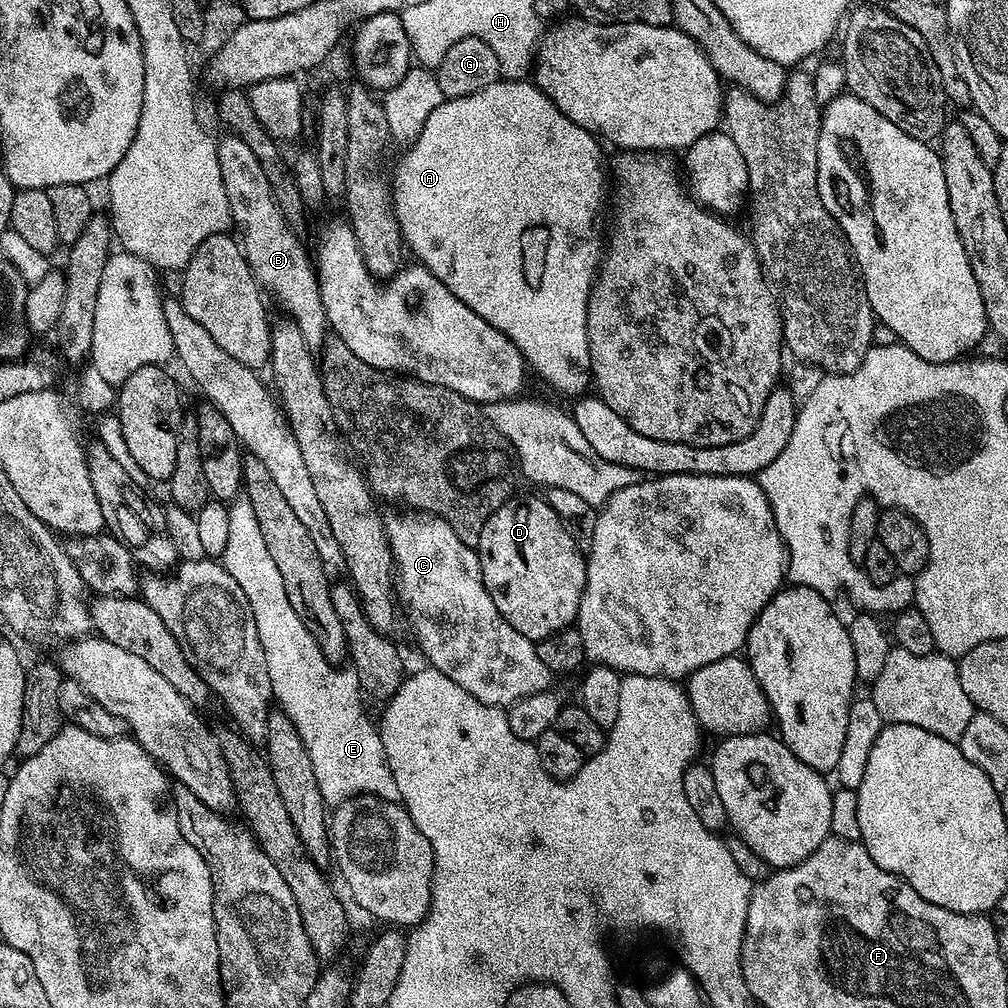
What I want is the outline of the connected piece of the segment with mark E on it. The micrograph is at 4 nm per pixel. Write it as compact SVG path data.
M237 498L228 504L228 513L230 535L226 541L222 563L230 578L234 578L238 586L242 586L242 594L246 594L250 602L250 610L258 626L258 638L266 654L266 670L270 674L270 686L275 703L279 711L286 713L290 722L298 726L298 734L302 734L302 742L306 742L306 754L310 754L314 778L318 778L318 790L322 790L325 805L335 806L357 794L399 801L398 782L394 782L394 774L388 765L386 750L382 746L377 725L364 713L364 708L360 705L360 679L351 667L337 667L331 664L324 657L318 642L314 642L310 630L306 630L302 618L294 614L294 606L290 606L290 598L286 598L286 586L282 586L282 574L278 574L278 566L274 566L274 558L270 558L266 538L262 538L262 526L258 526L254 506L246 498Z

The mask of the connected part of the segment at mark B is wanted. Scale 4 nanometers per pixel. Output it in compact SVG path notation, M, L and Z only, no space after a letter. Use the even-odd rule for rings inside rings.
M231 134L219 137L216 153L218 154L218 170L222 170L222 186L226 186L226 198L228 209L232 212L231 223L240 227L239 239L242 241L244 256L248 259L248 265L256 276L256 283L268 288L276 295L278 303L284 307L283 315L291 318L302 330L302 338L306 338L309 346L323 345L330 335L326 310L322 306L322 294L320 282L316 279L316 269L313 257L300 245L301 237L286 222L278 202L274 202L274 194L270 190L270 182L266 182L266 174L262 170L258 158L254 158L254 150L242 142L242 138Z

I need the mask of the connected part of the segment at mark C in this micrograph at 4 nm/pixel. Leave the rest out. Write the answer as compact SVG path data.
M425 511L408 515L412 516L387 517L384 530L392 551L394 592L407 623L408 620L412 623L412 632L428 659L425 661L446 674L446 678L458 682L481 706L511 706L530 694L549 691L548 683L554 680L554 673L546 670L546 665L538 659L535 643L518 634L502 618L498 606L494 606L494 598L490 598L482 582L479 551L462 542L455 529L440 516Z

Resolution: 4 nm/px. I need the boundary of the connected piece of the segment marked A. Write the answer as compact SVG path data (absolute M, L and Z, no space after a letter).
M501 78L501 79L499 79L499 80L497 80L497 81L496 81L496 83L495 83L495 84L491 84L491 85L490 85L490 86L486 86L486 87L485 87L485 88L483 88L483 89L482 89L482 90L478 90L478 91L477 91L477 92L475 92L475 93L474 93L474 94L470 94L470 95L469 95L469 96L459 96L459 97L458 97L458 98L454 98L454 99L453 99L453 100L449 100L449 99L445 99L445 101L444 101L444 103L443 103L443 104L441 104L441 105L440 105L440 106L438 106L438 108L437 108L437 109L436 109L436 110L434 110L434 112L433 112L433 113L432 113L432 114L430 114L430 116L429 116L429 117L428 117L428 118L426 118L426 122L425 122L425 126L424 126L424 129L423 129L423 130L422 130L422 131L421 131L421 133L420 133L420 134L418 134L418 136L417 136L417 138L416 138L416 140L414 140L414 141L413 141L413 142L412 142L412 143L409 143L409 144L408 144L408 145L407 145L407 148L406 148L406 150L408 150L408 153L406 153L406 154L405 154L405 156L404 156L404 157L402 157L402 158L401 158L401 160L400 160L400 165L398 165L398 166L397 166L397 168L396 168L396 173L394 173L394 174L393 174L393 173L391 173L391 176L390 176L390 183L391 183L391 185L392 185L392 209L394 209L394 211L395 211L395 212L396 212L396 217L397 217L397 218L398 218L398 222L399 222L399 223L400 223L400 233L402 233L402 234L403 234L403 236L404 236L404 243L405 243L405 245L407 245L407 247L408 247L408 248L409 248L409 249L410 249L410 252L411 252L411 255L412 255L412 252L413 252L413 254L414 254L414 255L416 255L416 256L413 256L413 257L415 257L415 259L416 259L416 260L417 260L417 261L419 261L419 263L421 263L421 264L423 264L423 265L424 265L424 267L426 267L426 268L428 268L428 269L429 269L429 270L430 270L430 274L434 274L434 278L438 278L438 282L442 282L442 286L446 286L446 290L450 290L450 294L454 294L454 295L455 295L455 296L456 296L456 297L457 297L457 298L458 298L458 299L460 299L460 300L461 300L461 301L462 301L462 302L466 302L466 306L470 306L470 310L474 310L474 314L478 314L478 318L486 318L486 322L490 322L490 326L494 326L494 330L498 330L498 331L499 331L499 332L501 332L501 333L502 333L502 334L506 334L506 338L510 338L510 342L514 342L514 346L518 346L518 350L519 350L519 351L520 351L520 352L521 352L521 353L522 353L522 354L523 354L523 355L524 355L524 363L525 363L525 365L527 365L527 367L528 367L528 368L529 368L529 369L531 369L531 371L532 371L532 368L533 368L533 370L534 370L534 371L536 371L536 372L537 372L537 374L538 374L538 375L540 375L540 376L541 376L541 378L542 378L542 379L544 379L544 380L545 380L545 382L546 382L546 383L548 383L548 384L549 384L549 386L550 386L550 387L552 387L552 388L557 388L557 390L558 390L558 391L560 391L560 392L565 392L565 394L566 394L566 395L568 395L568 396L572 396L572 397L571 397L571 398L576 398L576 397L579 397L579 396L580 396L580 395L581 395L581 394L584 394L584 393L587 393L587 392L588 392L588 391L589 391L589 388L590 388L590 373L591 373L591 370L592 370L592 367L591 367L591 366L590 366L590 350L589 350L589 349L588 349L588 331L587 331L587 330L586 330L586 314L587 314L587 313L588 313L588 299L589 299L589 298L590 298L590 294L591 294L591 293L592 293L592 284L593 284L593 282L595 282L595 281L596 281L596 274L597 274L597 271L598 271L598 269L599 269L599 267L600 267L600 261L601 261L601 259L602 259L602 253L603 253L603 251L604 251L604 249L605 249L605 247L606 247L606 240L605 240L605 237L604 237L604 236L603 236L603 235L602 235L602 228L601 228L601 232L600 232L600 211L602 211L602 210L603 210L603 208L604 208L604 195L606 195L606 194L607 194L607 192L608 192L608 195L609 195L609 192L610 192L610 176L609 176L609 173L608 173L608 172L607 172L607 171L606 171L606 160L605 160L605 164L604 164L604 156L603 156L603 154L602 154L602 153L600 153L600 147L602 147L602 144L601 144L601 141L600 141L600 140L599 140L599 139L597 139L597 137L595 137L595 136L593 136L593 135L592 135L592 133L590 133L590 132L588 132L588 131L586 131L586 130L585 130L585 129L584 129L584 128L583 128L583 127L582 127L582 126L578 126L578 125L577 125L577 124L575 124L575 123L574 123L574 122L570 122L570 118L566 118L566 114L562 114L562 110L558 110L558 106L554 106L554 102L550 102L550 98L546 98L546 94L545 94L545 93L544 93L544 91L543 91L543 90L542 90L542 89L541 89L541 88L538 88L538 87L536 87L536 85L535 85L535 83L532 83L532 82L529 82L529 81L528 81L528 80L505 80L505 79L503 79L503 78Z

